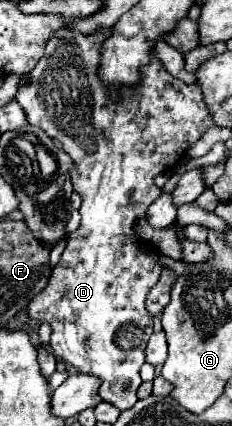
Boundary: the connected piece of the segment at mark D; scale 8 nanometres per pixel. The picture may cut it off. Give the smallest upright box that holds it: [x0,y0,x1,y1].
[16,26,214,410]

